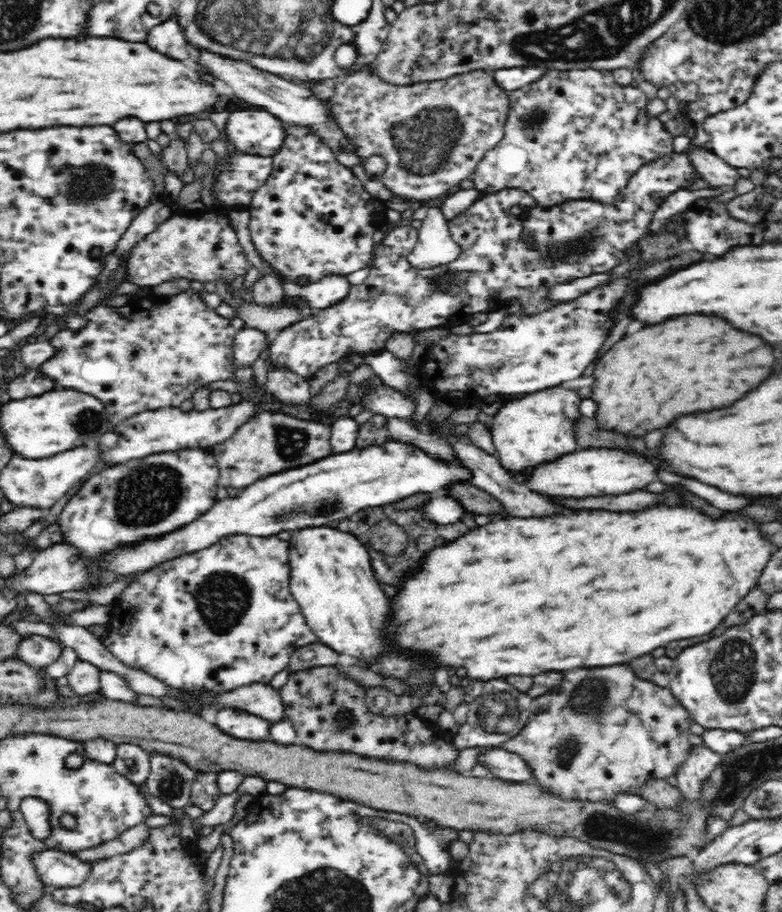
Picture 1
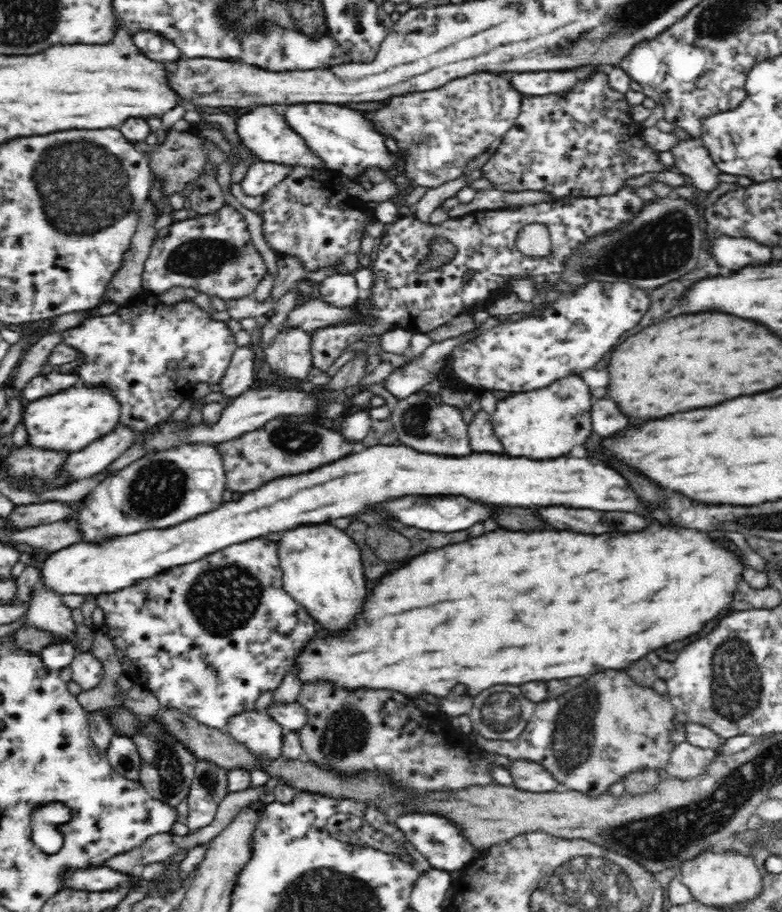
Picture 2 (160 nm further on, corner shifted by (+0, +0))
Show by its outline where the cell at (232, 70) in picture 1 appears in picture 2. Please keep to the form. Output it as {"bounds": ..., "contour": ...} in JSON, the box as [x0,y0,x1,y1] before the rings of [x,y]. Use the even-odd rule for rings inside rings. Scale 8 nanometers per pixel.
{"bounds":[284,102,398,178],"contour":[[[298,102],[298,104],[284,104],[284,119],[288,127],[292,128],[294,132],[302,136],[307,144],[307,147],[312,153],[318,155],[323,160],[323,164],[334,169],[344,176],[349,178],[358,178],[370,166],[379,166],[384,172],[392,170],[394,166],[398,165],[398,152],[392,153],[384,144],[382,139],[367,123],[366,119],[359,113],[357,107],[342,106],[337,104],[322,103],[322,102]]]}

